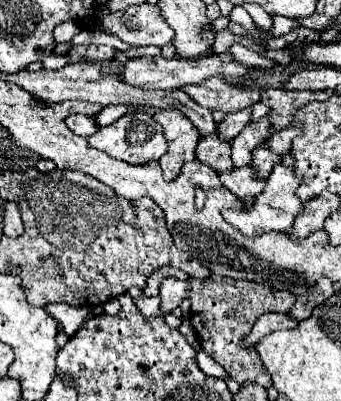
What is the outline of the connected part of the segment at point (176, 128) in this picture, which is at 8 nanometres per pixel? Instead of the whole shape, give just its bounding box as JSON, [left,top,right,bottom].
[153,107,201,181]

